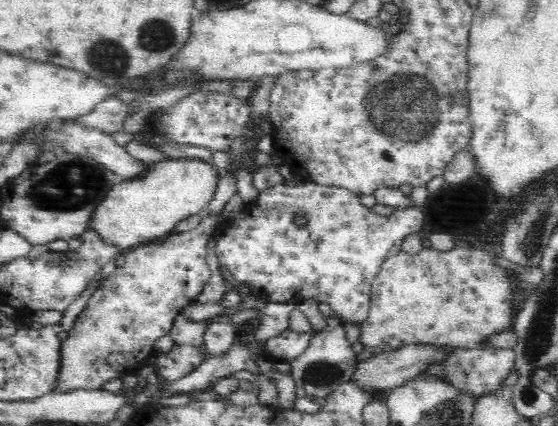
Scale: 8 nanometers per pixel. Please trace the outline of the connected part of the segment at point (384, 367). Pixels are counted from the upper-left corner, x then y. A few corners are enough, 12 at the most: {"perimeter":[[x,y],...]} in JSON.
{"perimeter":[[404,346],[356,362],[349,383],[366,393],[394,389],[444,357]]}

